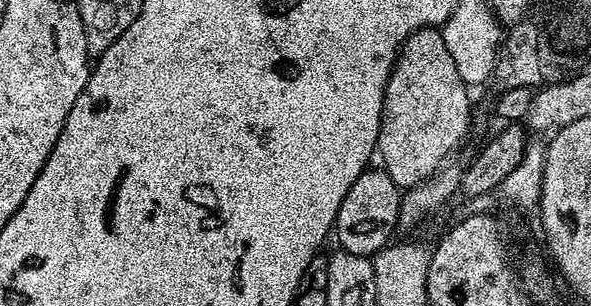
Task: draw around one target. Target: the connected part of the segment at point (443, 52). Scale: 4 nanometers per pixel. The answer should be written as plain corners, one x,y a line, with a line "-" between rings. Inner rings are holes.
424,28
407,38
401,52
393,63
383,98
383,114
379,126
376,155
381,156
380,167
389,175
391,182
402,190
408,190
430,180
441,171
445,160
469,136
469,119
473,112
469,109
470,85
465,83
459,66
451,59
451,50
443,42
443,34
435,28

